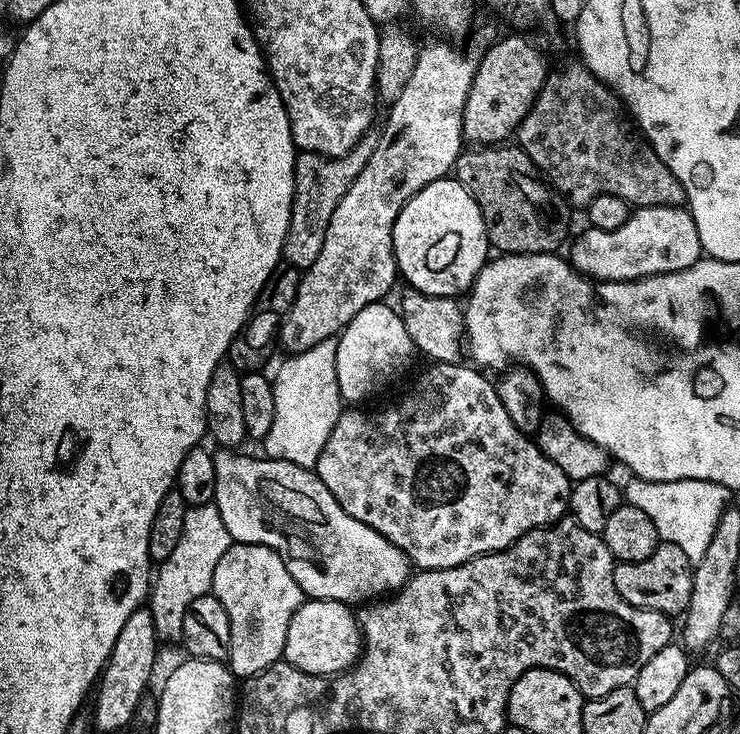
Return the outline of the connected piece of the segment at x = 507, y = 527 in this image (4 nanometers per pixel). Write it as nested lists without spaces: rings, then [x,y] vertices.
[[[433,363],[416,380],[416,393],[392,404],[389,408],[380,408],[377,412],[363,412],[360,406],[348,406],[341,411],[338,422],[334,422],[334,430],[330,430],[330,438],[326,438],[326,446],[322,446],[322,454],[318,454],[318,462],[314,471],[316,477],[324,483],[326,490],[334,494],[338,506],[350,514],[350,518],[358,518],[358,522],[366,522],[382,538],[394,542],[398,550],[408,555],[409,561],[417,569],[453,568],[464,564],[476,556],[484,556],[488,552],[501,552],[518,538],[522,538],[530,530],[546,528],[556,523],[569,511],[568,499],[572,493],[573,481],[550,458],[544,456],[540,445],[529,435],[518,430],[514,422],[510,422],[510,414],[506,414],[506,406],[502,406],[502,398],[496,393],[495,383],[487,380],[485,373],[467,363],[455,364]]]

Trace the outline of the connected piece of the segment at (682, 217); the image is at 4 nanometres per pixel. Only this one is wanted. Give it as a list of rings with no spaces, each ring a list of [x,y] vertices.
[[[650,206],[636,208],[618,230],[598,230],[591,226],[585,227],[585,232],[573,239],[570,263],[584,276],[593,280],[641,280],[647,276],[670,274],[678,270],[686,270],[701,259],[702,249],[698,238],[698,226],[694,226],[694,218],[687,207],[671,208],[670,206]]]

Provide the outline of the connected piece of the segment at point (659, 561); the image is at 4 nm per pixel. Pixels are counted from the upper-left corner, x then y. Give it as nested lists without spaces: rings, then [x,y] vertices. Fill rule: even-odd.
[[[662,542],[656,547],[654,554],[650,554],[650,558],[642,558],[642,562],[617,563],[612,569],[614,586],[626,602],[646,610],[662,612],[669,618],[676,618],[688,611],[693,567],[686,554],[678,550],[678,546]]]

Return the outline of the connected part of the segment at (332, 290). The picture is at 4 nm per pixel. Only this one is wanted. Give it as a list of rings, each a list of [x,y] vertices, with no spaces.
[[[440,40],[426,45],[425,48],[423,45],[417,51],[414,74],[410,74],[410,82],[406,82],[406,86],[402,88],[402,94],[398,94],[398,98],[391,101],[389,108],[392,109],[389,110],[388,117],[384,120],[384,133],[379,133],[376,136],[374,154],[370,154],[370,162],[366,162],[366,166],[362,166],[362,174],[358,174],[358,178],[354,178],[350,190],[346,190],[346,194],[342,194],[342,202],[338,202],[338,206],[330,218],[330,226],[326,226],[326,242],[322,242],[322,254],[318,254],[318,258],[314,258],[311,266],[303,269],[300,277],[300,285],[298,286],[298,294],[294,298],[290,310],[280,322],[278,344],[281,344],[285,348],[285,353],[291,354],[293,352],[301,352],[302,350],[310,350],[310,346],[318,346],[318,342],[326,342],[326,338],[330,338],[331,336],[339,337],[346,325],[354,318],[354,314],[358,314],[358,310],[362,310],[368,304],[383,301],[387,297],[384,295],[391,290],[392,283],[398,280],[396,255],[394,254],[394,246],[392,245],[394,222],[398,218],[402,206],[406,206],[406,202],[410,202],[410,198],[414,198],[414,194],[418,194],[423,188],[430,186],[430,182],[445,179],[455,169],[456,159],[460,156],[466,144],[464,131],[462,130],[462,118],[466,110],[466,98],[470,94],[470,86],[474,82],[474,74],[480,65],[481,55],[482,52],[479,47],[477,49],[468,48],[463,52],[462,49],[455,48],[452,44],[443,44]]]

